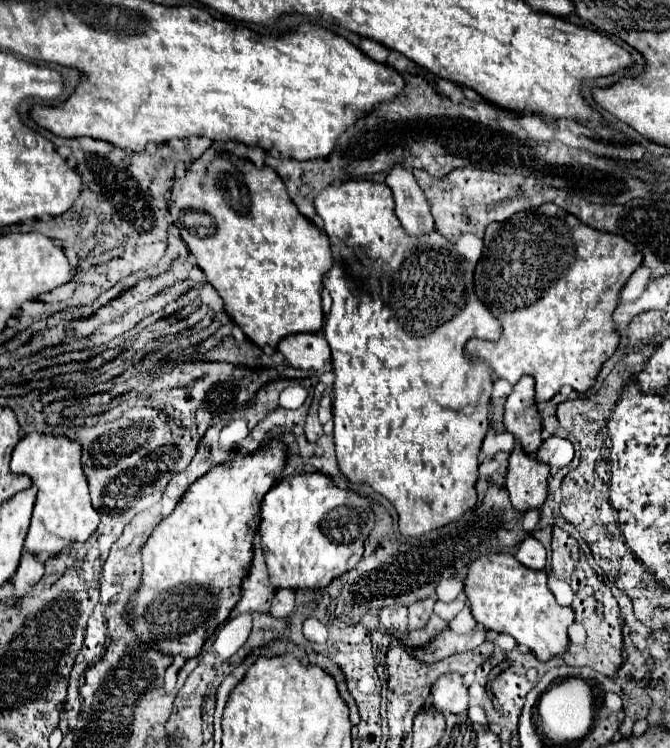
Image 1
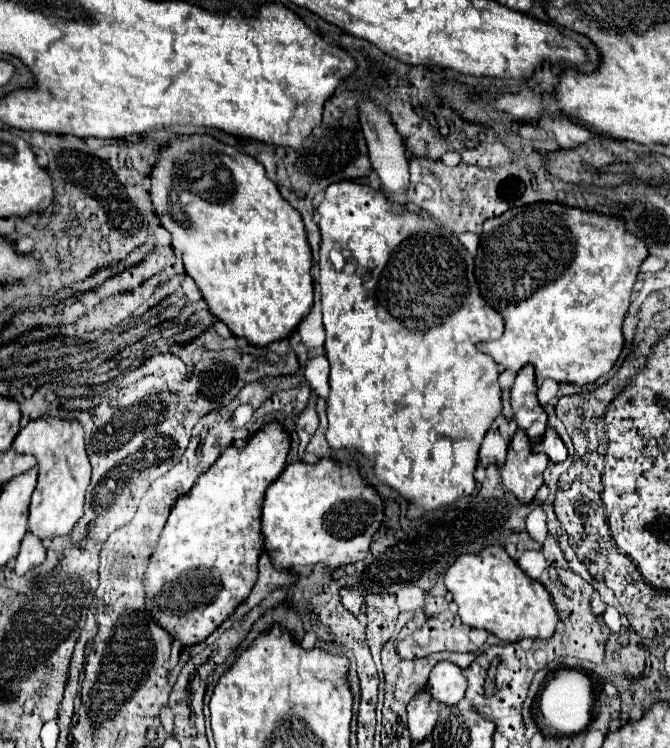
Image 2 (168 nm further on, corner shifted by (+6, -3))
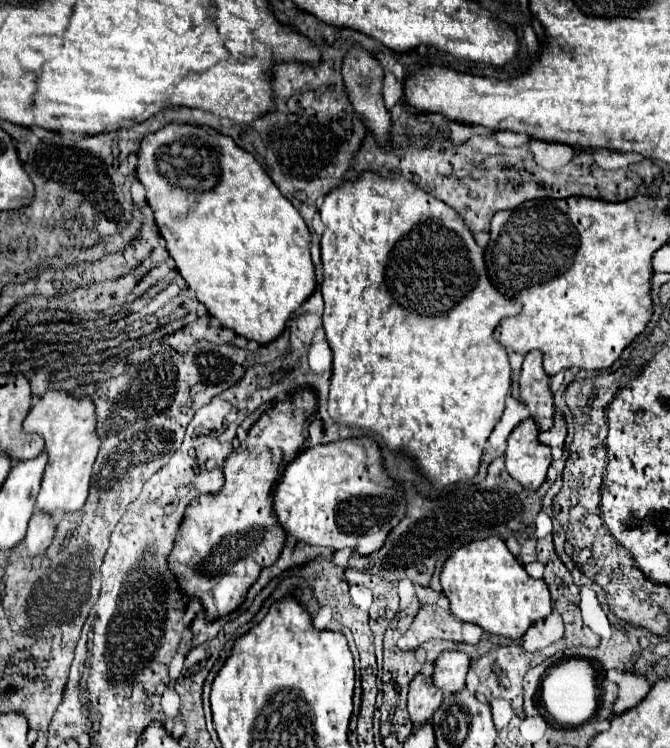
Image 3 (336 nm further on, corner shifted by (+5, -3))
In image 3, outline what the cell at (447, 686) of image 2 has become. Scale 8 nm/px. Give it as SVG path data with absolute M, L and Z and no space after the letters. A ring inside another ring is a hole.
M442 652L434 662L434 686L444 694L456 694L466 686L470 658L464 652Z

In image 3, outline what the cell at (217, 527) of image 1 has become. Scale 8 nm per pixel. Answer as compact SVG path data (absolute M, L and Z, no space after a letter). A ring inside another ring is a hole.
M298 390L288 400L276 402L274 408L266 410L250 428L246 440L240 442L240 446L224 460L224 486L214 494L204 494L198 500L192 500L184 512L174 546L168 554L168 564L170 572L176 578L178 590L186 596L188 602L194 598L200 600L202 614L208 622L232 614L244 602L250 586L256 582L262 568L272 566L278 560L280 550L284 548L284 530L272 512L272 490L280 480L284 468L294 460L302 444L306 442L308 416L312 410L314 418L314 408L316 396L312 390Z

